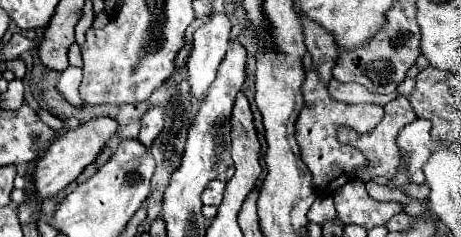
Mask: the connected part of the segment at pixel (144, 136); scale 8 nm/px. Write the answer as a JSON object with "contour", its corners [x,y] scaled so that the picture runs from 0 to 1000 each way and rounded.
{"contour":[[[323,464],[310,498],[306,498],[306,549],[297,591],[323,624],[332,608],[332,591],[341,582],[345,549],[354,540],[354,481],[345,481],[345,464]]]}

